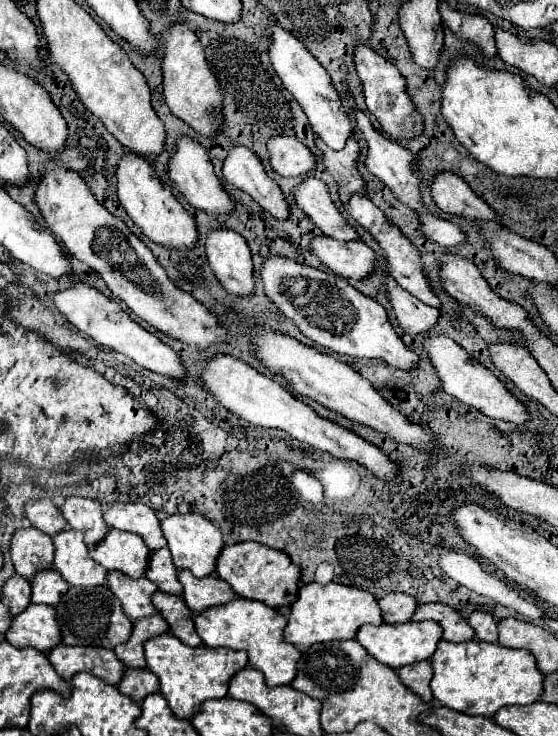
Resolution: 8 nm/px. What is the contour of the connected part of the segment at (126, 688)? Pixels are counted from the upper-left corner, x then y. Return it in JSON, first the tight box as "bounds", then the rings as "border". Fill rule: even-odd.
{"bounds":[117,669,159,703],"border":[[[125,669],[125,675],[117,683],[117,689],[123,695],[129,695],[133,701],[141,703],[145,695],[151,695],[159,689],[159,683],[149,669]]]}

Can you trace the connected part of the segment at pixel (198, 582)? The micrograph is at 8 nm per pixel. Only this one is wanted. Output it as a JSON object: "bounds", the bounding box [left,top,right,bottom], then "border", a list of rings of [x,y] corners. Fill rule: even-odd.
{"bounds":[179,571,235,613],"border":[[[179,571],[179,583],[183,585],[183,601],[193,613],[201,613],[207,607],[215,607],[235,599],[235,591],[219,577],[195,577],[191,571]]]}

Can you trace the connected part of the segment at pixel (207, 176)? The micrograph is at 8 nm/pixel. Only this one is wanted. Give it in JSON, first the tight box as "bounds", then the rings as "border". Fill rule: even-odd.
{"bounds":[167,135,233,215],"border":[[[181,135],[175,143],[175,151],[167,163],[167,175],[173,181],[173,185],[185,195],[185,199],[211,215],[229,215],[233,209],[233,199],[223,191],[221,181],[213,173],[213,163],[209,159],[209,151],[193,137]]]}

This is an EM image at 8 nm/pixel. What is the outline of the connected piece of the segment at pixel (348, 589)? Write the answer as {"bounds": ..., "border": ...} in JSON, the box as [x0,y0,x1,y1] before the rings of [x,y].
{"bounds":[283,581,383,647],"border":[[[313,581],[313,583],[305,583],[297,591],[297,599],[291,603],[291,613],[283,629],[283,635],[285,635],[285,641],[295,647],[309,647],[313,643],[353,639],[357,629],[365,623],[371,623],[371,625],[383,623],[379,605],[371,593],[351,585],[337,583],[337,581],[331,581],[327,585]]]}

